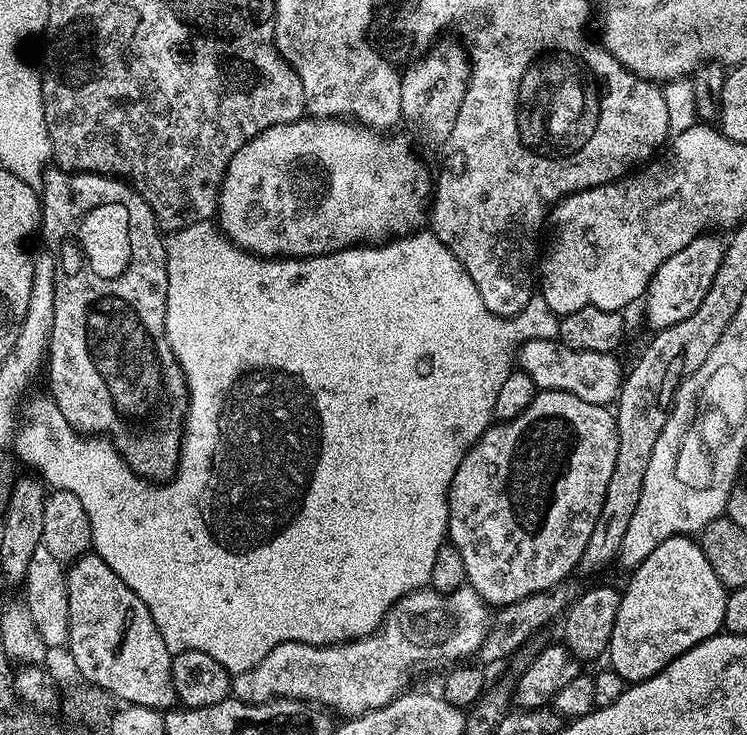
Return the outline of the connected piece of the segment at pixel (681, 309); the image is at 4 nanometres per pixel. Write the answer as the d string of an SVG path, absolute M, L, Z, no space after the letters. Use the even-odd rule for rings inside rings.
M716 234L695 236L678 254L666 258L662 266L652 276L648 291L642 297L644 312L648 315L648 324L652 330L666 326L674 326L682 322L682 318L690 318L698 306L702 306L702 298L706 298L706 290L710 290L710 282L714 282L714 274L718 274L718 266L722 266L725 241L719 240Z

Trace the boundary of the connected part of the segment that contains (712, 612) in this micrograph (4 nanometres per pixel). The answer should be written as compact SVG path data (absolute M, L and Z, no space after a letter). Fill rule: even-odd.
M681 534L666 538L631 573L628 585L622 588L618 618L614 622L614 634L608 643L607 663L625 682L649 680L662 671L671 660L698 646L703 640L717 635L723 629L728 592L718 582L718 574L710 570L706 554L702 554L699 543L691 535Z

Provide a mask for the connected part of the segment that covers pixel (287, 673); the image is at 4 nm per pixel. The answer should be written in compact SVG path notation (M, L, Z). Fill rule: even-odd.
M431 586L419 588L403 596L392 606L384 618L384 623L361 640L346 640L342 644L303 644L286 642L274 646L258 666L232 676L231 695L247 704L261 704L267 700L307 700L315 702L325 710L331 710L341 717L360 716L375 708L386 706L401 695L404 684L404 671L420 664L423 660L459 661L471 654L479 653L484 634L490 623L490 606L471 586L455 588L453 592L436 592ZM416 628L424 628L424 640L415 636Z

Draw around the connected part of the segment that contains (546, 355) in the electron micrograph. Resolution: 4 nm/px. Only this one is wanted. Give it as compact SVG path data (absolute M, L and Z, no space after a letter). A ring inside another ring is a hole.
M559 339L527 340L518 348L518 364L527 376L534 378L537 389L545 392L569 392L582 402L611 405L620 395L625 369L620 369L619 355L594 350L574 350Z

